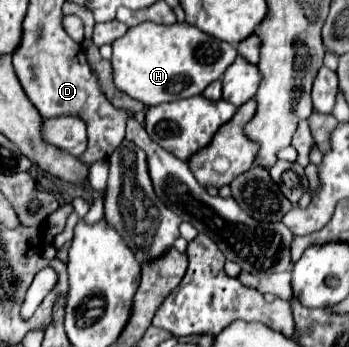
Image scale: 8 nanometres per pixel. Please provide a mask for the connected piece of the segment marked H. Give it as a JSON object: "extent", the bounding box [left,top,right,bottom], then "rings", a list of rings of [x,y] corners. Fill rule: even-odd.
{"extent":[112,23,238,107],"rings":[[[142,23],[128,29],[124,37],[114,41],[112,49],[116,87],[130,97],[142,101],[146,107],[202,95],[202,91],[212,81],[220,79],[228,65],[232,65],[238,57],[234,45],[206,35],[188,23]]]}

